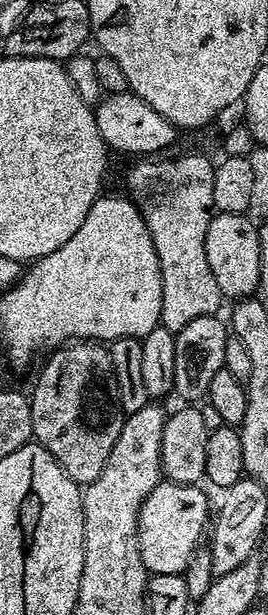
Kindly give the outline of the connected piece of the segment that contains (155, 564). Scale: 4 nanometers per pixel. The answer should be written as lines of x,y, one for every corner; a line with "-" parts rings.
159,481
143,501
138,514
138,544
140,557
150,575
183,574
195,551
199,550
201,543
198,542
201,539
203,542
212,515
212,507
210,511
210,503
202,489
193,483

